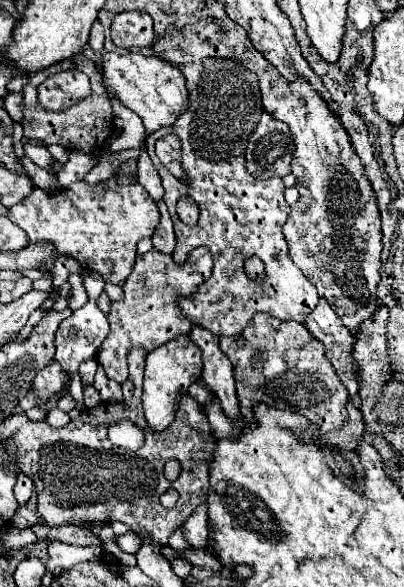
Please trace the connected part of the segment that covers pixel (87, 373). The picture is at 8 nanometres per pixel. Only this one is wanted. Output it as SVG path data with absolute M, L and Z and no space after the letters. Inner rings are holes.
M91 358L91 360L87 360L87 362L83 362L83 364L79 366L79 374L81 374L81 384L83 384L83 388L93 386L95 370L97 370L97 360L95 360L95 358Z

